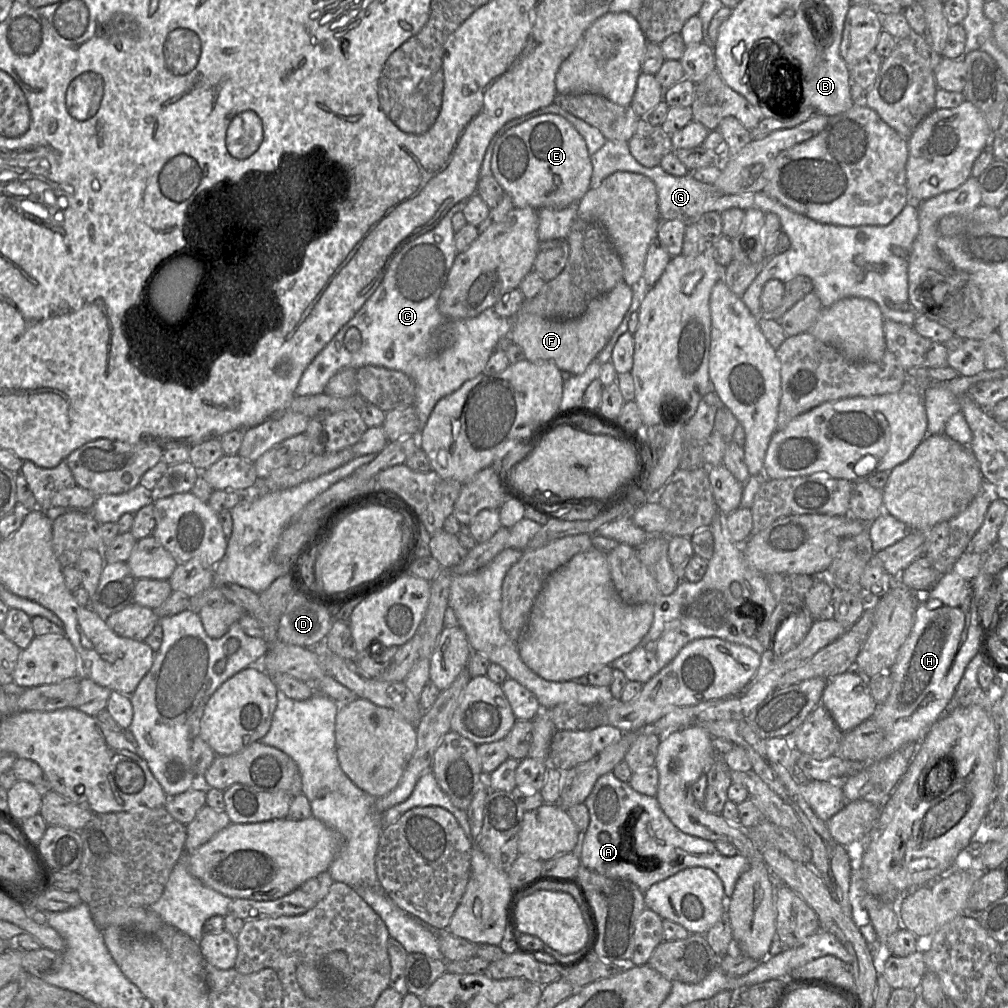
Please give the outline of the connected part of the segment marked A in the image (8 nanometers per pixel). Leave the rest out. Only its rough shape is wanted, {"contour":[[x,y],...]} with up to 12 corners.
{"contour":[[612,772],[584,804],[581,864],[643,893],[713,870],[730,898],[750,867],[681,831]]}

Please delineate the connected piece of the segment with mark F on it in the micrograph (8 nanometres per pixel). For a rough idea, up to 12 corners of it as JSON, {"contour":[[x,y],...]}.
{"contour":[[624,281],[571,320],[523,315],[511,340],[530,362],[582,374],[621,324]]}

